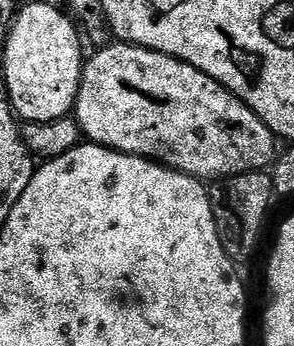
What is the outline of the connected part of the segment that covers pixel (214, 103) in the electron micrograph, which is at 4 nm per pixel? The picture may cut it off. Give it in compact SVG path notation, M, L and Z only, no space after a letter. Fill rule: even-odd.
M113 44L104 46L99 53L94 53L91 57L89 54L82 71L82 82L78 88L78 98L74 104L72 117L73 120L78 120L78 125L82 128L83 135L86 136L83 138L87 142L103 145L105 149L114 149L117 153L131 153L133 157L153 159L158 164L165 165L168 169L176 169L180 173L187 173L189 177L197 177L199 179L207 179L206 177L210 177L209 179L221 179L224 177L235 177L241 173L257 173L265 170L275 160L275 133L236 94L227 91L219 81L212 79L208 75L204 75L204 71L200 71L188 63L178 61L175 57L169 57L151 49L145 49L142 45Z

